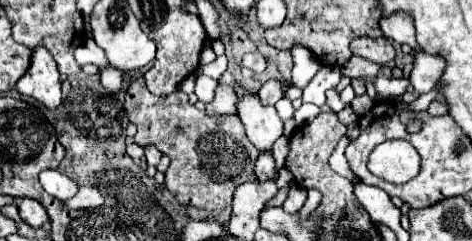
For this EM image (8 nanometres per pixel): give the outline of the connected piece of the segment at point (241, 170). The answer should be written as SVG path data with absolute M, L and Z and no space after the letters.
M136 78L124 102L124 112L130 122L138 126L134 142L140 146L156 146L172 158L166 170L166 188L184 206L202 208L208 212L232 206L234 190L244 182L258 182L254 178L254 162L258 158L256 146L246 138L238 116L208 116L188 102L182 90L170 96L154 96L148 92L144 78Z

